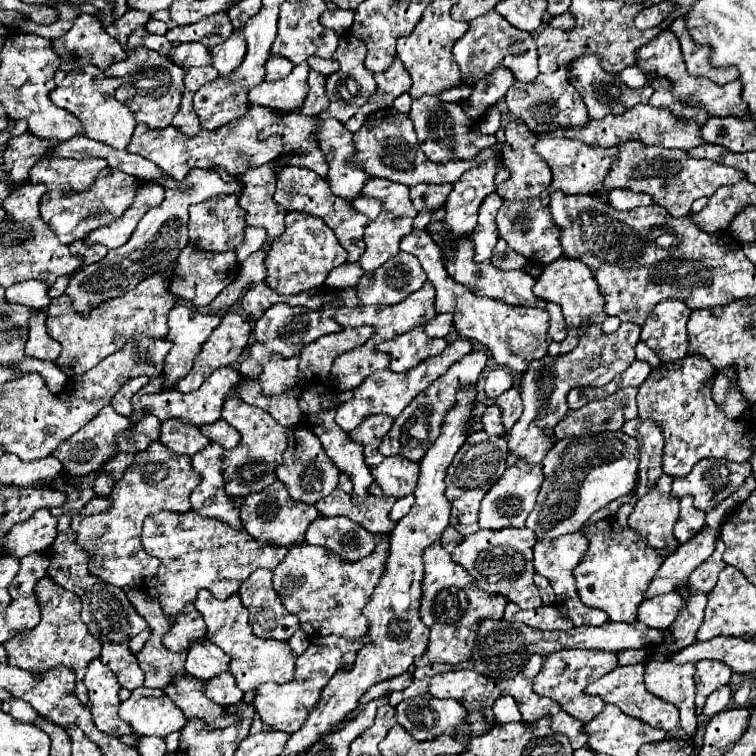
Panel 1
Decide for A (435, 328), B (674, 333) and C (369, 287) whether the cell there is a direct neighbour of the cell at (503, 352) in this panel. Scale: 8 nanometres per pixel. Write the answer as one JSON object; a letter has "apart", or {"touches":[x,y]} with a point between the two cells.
{"A":{"touches":[450,315]},"B":"apart","C":{"touches":[417,260]}}

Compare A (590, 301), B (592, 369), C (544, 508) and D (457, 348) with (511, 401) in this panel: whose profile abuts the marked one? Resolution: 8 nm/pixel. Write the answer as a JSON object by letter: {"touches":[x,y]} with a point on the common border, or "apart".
{"A":"apart","B":{"touches":[519,415]},"C":"apart","D":"apart"}

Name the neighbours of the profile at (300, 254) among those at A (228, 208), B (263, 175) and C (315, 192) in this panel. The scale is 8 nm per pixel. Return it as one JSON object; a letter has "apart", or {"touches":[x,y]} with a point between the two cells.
{"A":"apart","B":{"touches":[283,231]},"C":{"touches":[327,226]}}

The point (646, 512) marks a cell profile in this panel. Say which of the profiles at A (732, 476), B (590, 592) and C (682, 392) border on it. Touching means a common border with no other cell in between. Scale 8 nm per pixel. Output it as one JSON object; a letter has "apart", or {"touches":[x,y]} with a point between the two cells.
{"A":{"touches":[671,490]},"B":{"touches":[640,537]},"C":{"touches":[669,474]}}

